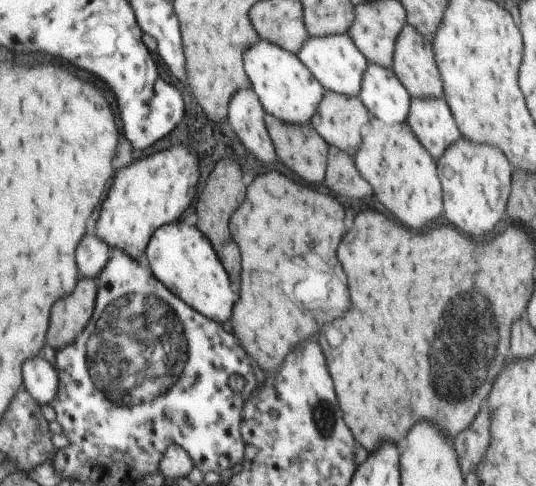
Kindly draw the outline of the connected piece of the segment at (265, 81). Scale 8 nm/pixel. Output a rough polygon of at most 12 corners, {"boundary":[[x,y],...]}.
{"boundary":[[259,37],[250,88],[283,123],[310,121],[325,93],[294,53]]}

